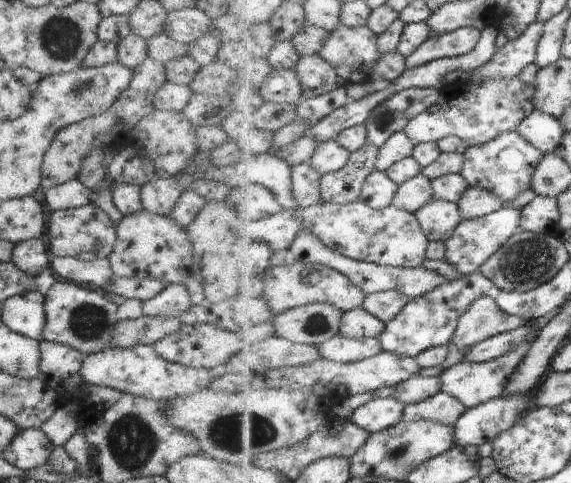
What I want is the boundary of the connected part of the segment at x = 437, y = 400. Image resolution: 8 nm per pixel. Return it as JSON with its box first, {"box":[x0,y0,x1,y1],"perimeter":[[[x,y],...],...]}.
{"box":[404,391,468,426],"perimeter":[[[442,391],[426,401],[407,405],[404,421],[430,420],[456,426],[468,410],[459,397]]]}

